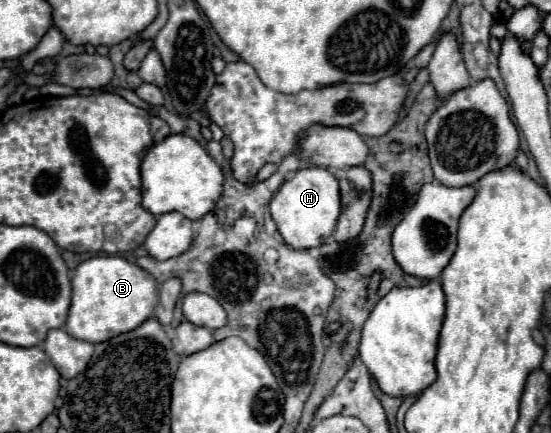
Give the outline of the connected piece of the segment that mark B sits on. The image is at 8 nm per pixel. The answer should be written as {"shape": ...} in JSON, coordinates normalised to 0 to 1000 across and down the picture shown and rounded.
{"shape":[[[211,589],[163,594],[145,607],[131,640],[131,704],[116,764],[160,792],[196,788],[218,769],[254,755],[276,732],[287,700],[287,654],[276,635]]]}

